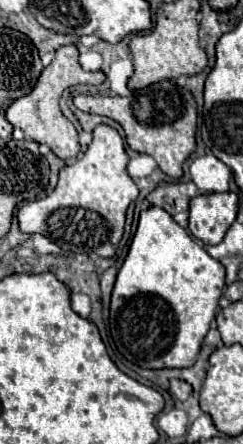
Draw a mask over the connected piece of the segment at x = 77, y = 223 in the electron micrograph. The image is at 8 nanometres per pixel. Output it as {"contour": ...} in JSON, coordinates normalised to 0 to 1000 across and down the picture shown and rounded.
{"contour":[[[399,282],[391,295],[383,295],[383,318],[366,322],[358,340],[300,372],[276,372],[243,385],[243,408],[235,408],[226,430],[210,439],[193,439],[185,448],[103,453],[78,466],[70,493],[78,493],[86,525],[185,529],[193,538],[235,547],[267,570],[350,570],[350,574],[399,574],[399,579],[465,579],[473,556],[481,556],[481,547],[498,543],[498,529],[506,529],[514,475],[523,475],[531,457],[572,435],[564,417],[547,412],[547,403],[531,399],[531,390],[514,381],[523,363],[531,363],[531,354],[514,345],[514,327],[506,327],[506,313],[481,300],[481,291],[465,291],[449,282]]]}

